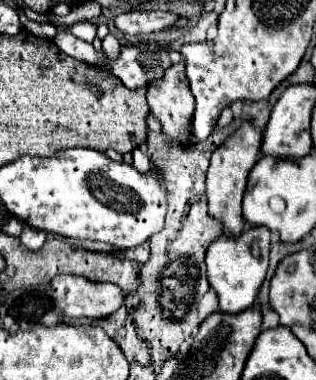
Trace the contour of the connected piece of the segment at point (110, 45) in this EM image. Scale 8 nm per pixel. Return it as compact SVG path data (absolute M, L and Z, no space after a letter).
M107 34L107 36L105 36L105 40L103 40L103 52L105 52L107 58L111 58L111 60L119 58L121 44L119 44L119 40L117 40L113 34Z

